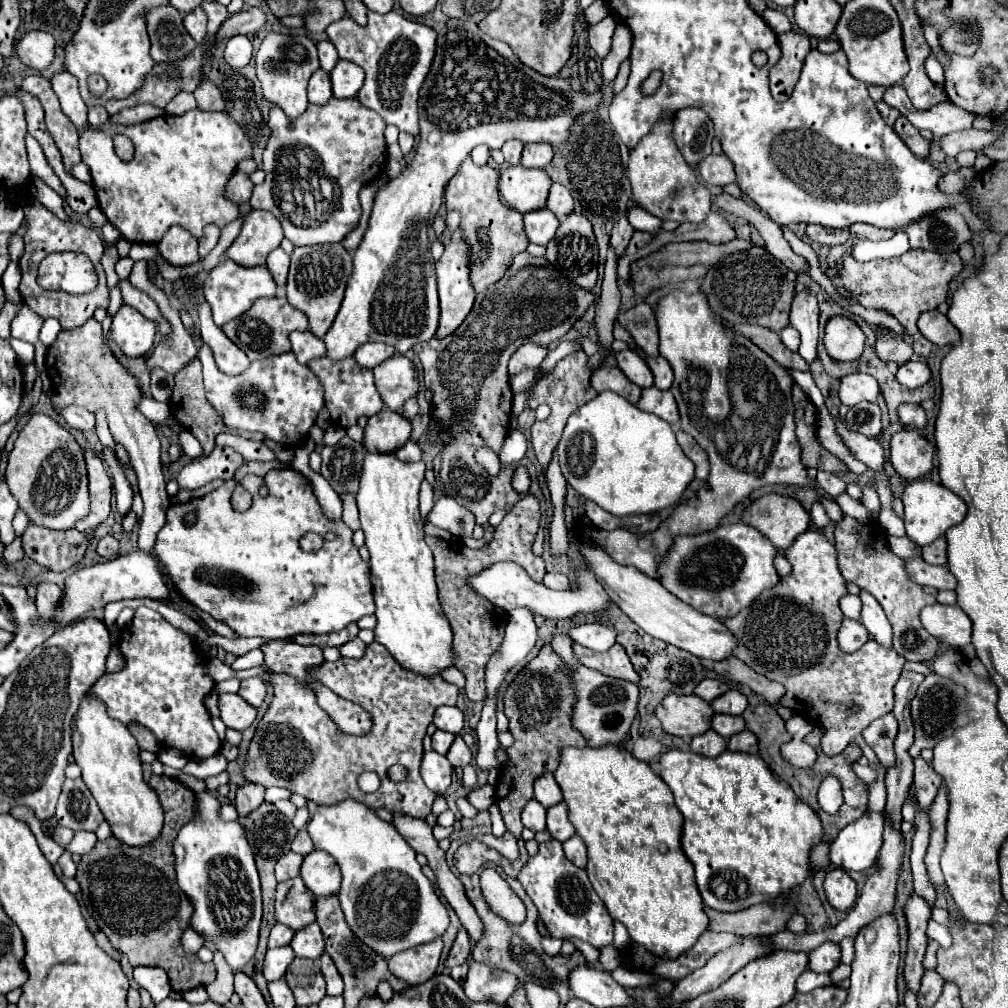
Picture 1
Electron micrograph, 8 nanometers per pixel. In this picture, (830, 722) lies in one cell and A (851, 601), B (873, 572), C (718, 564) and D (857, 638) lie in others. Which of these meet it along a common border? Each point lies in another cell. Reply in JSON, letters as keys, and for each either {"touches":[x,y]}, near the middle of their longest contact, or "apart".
{"A":{"touches":[840,607]},"B":{"touches":[838,563]},"C":{"touches":[752,601]},"D":{"touches":[839,644]}}

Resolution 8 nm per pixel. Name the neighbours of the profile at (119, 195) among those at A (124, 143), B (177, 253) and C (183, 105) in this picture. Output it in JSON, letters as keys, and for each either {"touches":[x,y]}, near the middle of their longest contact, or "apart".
{"A":{"touches":[115,151]},"B":{"touches":[181,227]},"C":{"touches":[181,114]}}

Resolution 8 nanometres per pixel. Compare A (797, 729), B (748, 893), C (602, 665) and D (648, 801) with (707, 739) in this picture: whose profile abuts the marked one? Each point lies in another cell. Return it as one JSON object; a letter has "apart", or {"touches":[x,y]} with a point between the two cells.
{"A":"apart","B":{"touches":[706,755]},"C":"apart","D":"apart"}

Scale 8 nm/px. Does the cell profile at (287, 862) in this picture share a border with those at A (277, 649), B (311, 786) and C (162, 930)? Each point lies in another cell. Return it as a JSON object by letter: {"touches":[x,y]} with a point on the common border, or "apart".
{"A":"apart","B":"apart","C":"apart"}

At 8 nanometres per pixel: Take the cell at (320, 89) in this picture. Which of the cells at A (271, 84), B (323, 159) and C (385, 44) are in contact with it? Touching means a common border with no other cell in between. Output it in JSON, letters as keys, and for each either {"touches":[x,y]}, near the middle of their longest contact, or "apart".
{"A":{"touches":[307,84]},"B":{"touches":[321,104]},"C":"apart"}

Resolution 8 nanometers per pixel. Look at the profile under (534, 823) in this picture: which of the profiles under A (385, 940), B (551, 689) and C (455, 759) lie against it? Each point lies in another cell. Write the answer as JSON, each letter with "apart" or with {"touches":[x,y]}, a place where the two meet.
{"A":"apart","B":{"touches":[521,812]},"C":"apart"}

